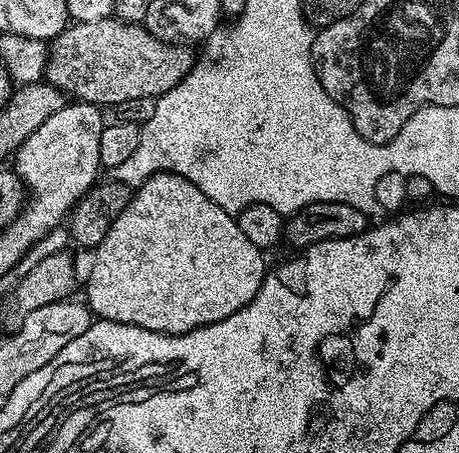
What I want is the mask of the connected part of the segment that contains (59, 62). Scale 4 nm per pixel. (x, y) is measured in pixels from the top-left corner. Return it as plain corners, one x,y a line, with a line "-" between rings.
115,18
85,24
72,22
51,41
43,79
65,97
85,104
115,106
130,102
130,98
155,98
166,94
166,90
174,90
174,86
178,86
178,82
182,82
182,78
186,78
192,69
194,52
188,48
191,47
167,44
164,40
154,38
154,34
146,31
143,24
126,24

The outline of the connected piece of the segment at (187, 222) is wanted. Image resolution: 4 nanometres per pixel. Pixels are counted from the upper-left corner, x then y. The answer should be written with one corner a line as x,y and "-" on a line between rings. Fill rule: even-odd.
156,172
145,184
139,185
133,191
126,210
122,210
122,214
118,214
118,218
114,218
110,230
106,230
106,238
102,238
102,242
91,253
91,256
92,273
88,276
86,303
92,309
93,317
118,322
126,326
140,326
151,332
161,332
167,336
181,336
196,328
201,328
204,324
222,322
226,318
230,318
230,314
242,310
242,306
250,303
254,294
258,294
266,275
265,253
258,246
254,246
254,242
250,242
250,238
246,238
246,234
242,234
236,216
222,210
222,206
218,206
210,198
206,198
206,194
202,194
202,190
198,190
198,186
194,186
192,182
182,178
177,172

